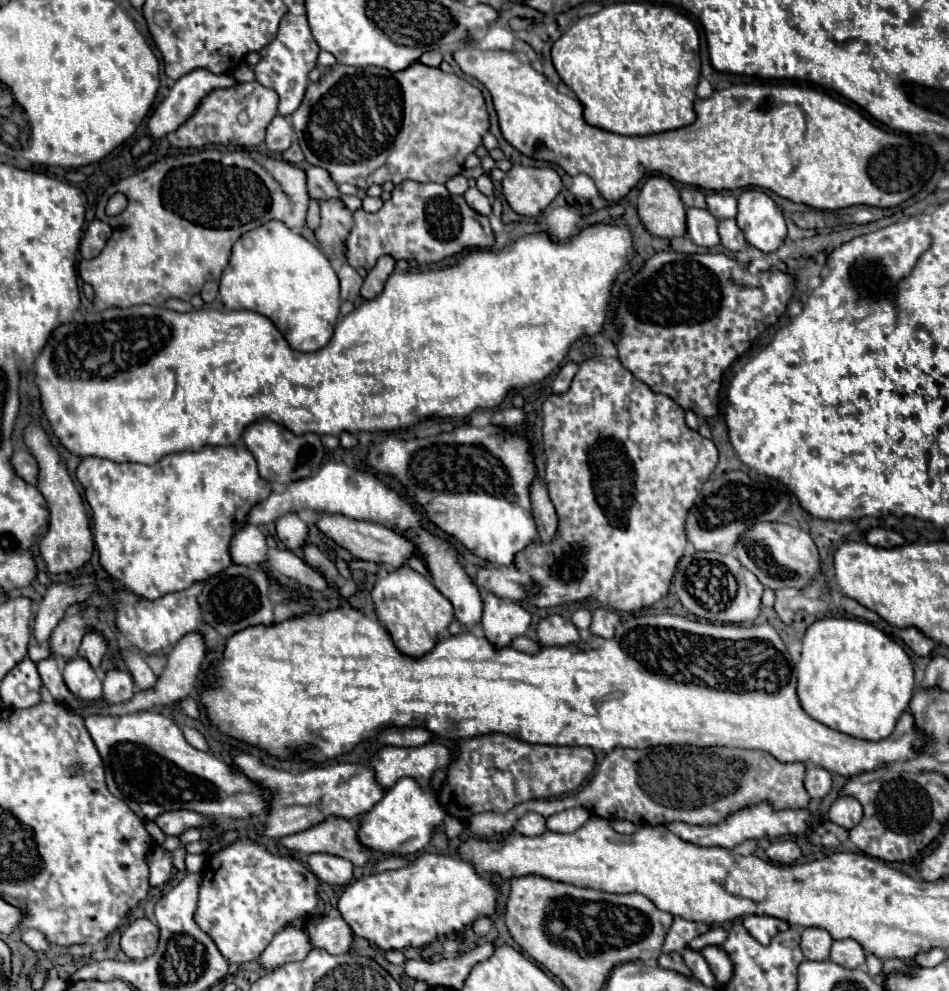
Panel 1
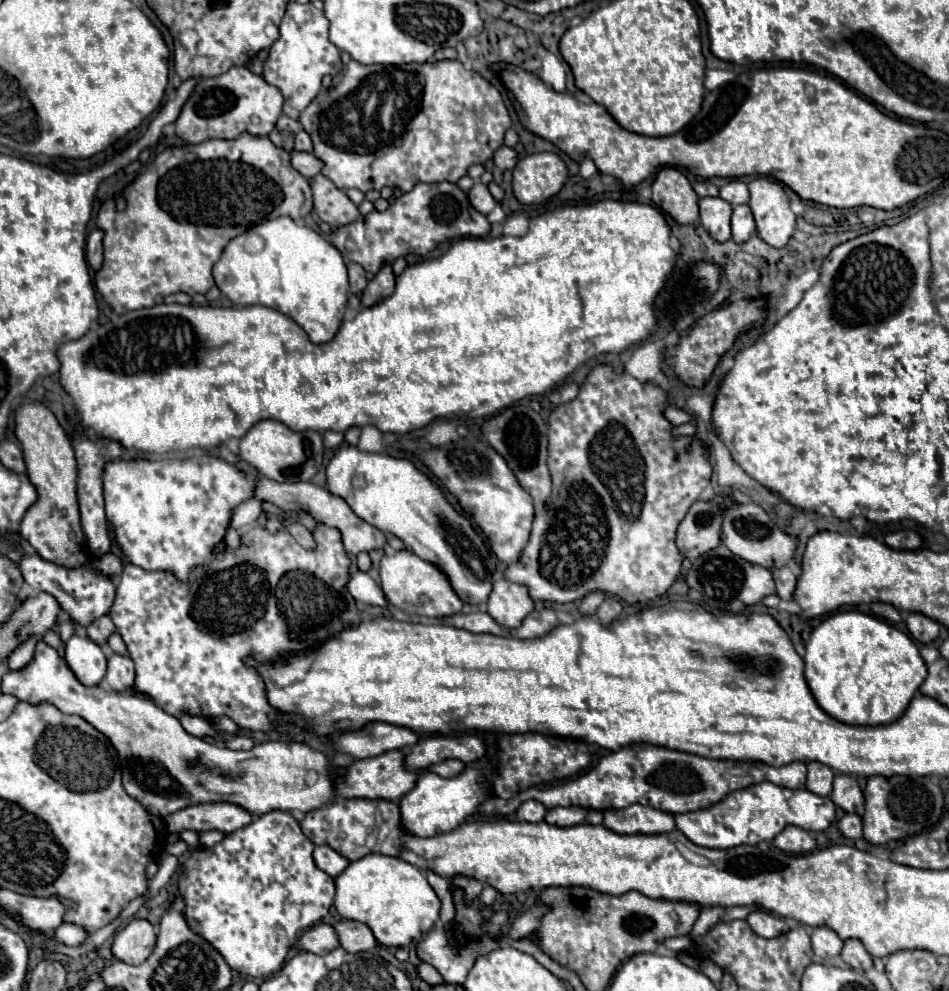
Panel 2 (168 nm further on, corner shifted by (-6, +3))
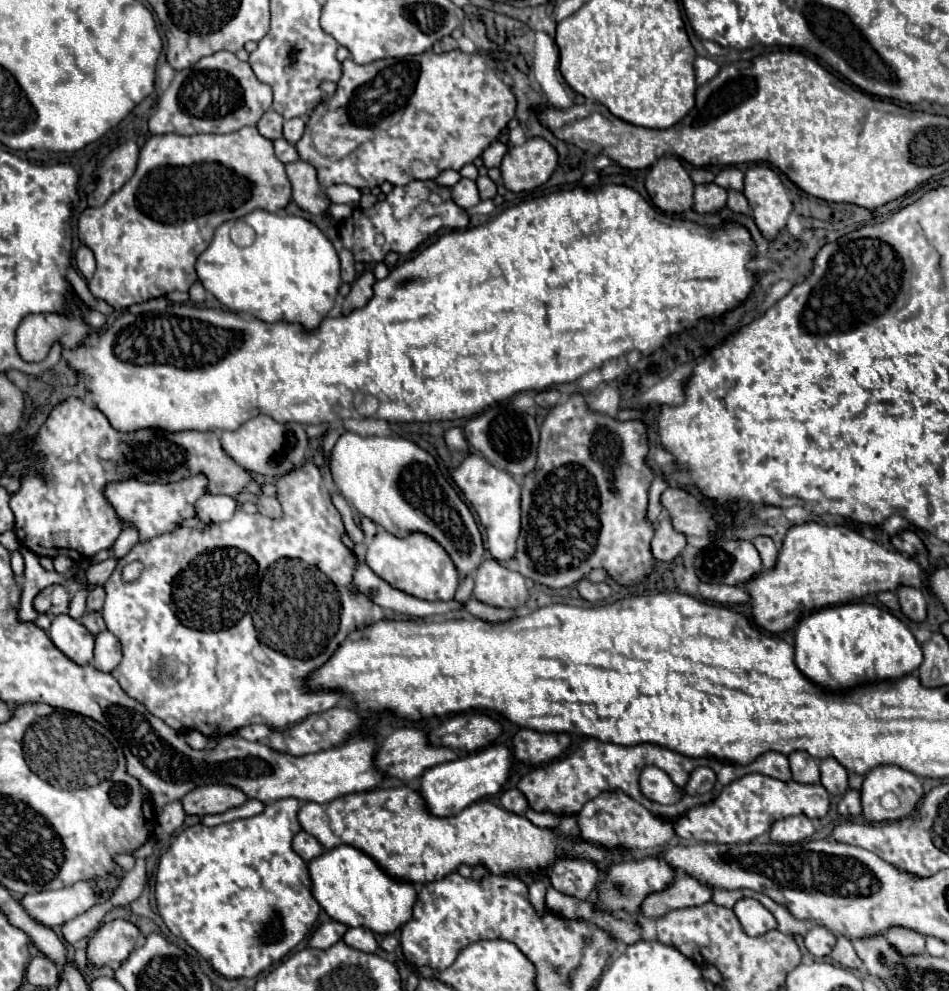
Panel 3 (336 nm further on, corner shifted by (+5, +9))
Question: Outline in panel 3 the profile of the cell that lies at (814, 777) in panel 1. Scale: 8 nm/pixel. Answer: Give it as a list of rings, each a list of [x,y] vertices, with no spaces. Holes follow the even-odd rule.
[[[791,752],[789,764],[793,772],[793,780],[801,784],[817,784],[819,782],[819,762],[811,758],[807,752]]]

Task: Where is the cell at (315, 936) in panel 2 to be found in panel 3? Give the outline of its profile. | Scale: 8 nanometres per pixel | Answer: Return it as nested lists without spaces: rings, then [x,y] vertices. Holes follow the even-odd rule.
[[[341,922],[321,924],[321,926],[315,930],[315,934],[309,938],[309,944],[311,944],[313,948],[325,950],[325,948],[333,946],[335,942],[339,942],[347,930],[349,930],[349,926],[347,926],[347,924],[341,924]]]

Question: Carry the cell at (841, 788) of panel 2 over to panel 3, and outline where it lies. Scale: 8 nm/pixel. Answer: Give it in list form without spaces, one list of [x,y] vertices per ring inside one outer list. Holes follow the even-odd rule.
[[[823,758],[821,764],[821,784],[829,794],[845,794],[847,792],[847,770],[835,758]]]

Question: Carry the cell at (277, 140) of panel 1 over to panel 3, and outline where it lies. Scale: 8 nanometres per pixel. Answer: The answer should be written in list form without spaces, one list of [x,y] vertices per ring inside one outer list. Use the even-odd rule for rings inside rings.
[[[267,110],[267,112],[261,116],[257,128],[259,128],[259,134],[261,134],[261,136],[265,136],[265,138],[269,138],[269,140],[277,140],[277,138],[283,136],[283,134],[281,134],[281,130],[283,130],[283,116],[277,114],[275,110]]]

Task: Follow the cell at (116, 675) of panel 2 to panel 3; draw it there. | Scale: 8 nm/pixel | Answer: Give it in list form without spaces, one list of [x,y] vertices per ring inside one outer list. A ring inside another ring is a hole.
[[[103,630],[103,634],[95,634],[95,652],[91,666],[101,672],[111,672],[121,662],[121,646],[115,634]]]

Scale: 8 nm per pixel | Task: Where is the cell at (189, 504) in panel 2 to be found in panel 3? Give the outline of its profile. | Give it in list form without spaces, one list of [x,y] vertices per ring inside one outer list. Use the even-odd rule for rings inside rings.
[[[199,474],[175,484],[143,484],[139,480],[125,480],[117,484],[109,484],[105,488],[105,496],[115,506],[117,514],[127,524],[139,530],[141,542],[145,542],[159,534],[173,532],[179,526],[179,522],[187,518],[195,518],[195,502],[199,496],[205,494],[205,488],[207,488],[207,478]]]

